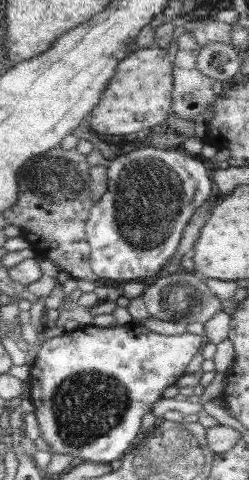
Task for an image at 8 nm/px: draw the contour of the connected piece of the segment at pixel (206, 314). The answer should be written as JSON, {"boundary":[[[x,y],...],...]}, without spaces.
{"boundary":[[[196,272],[173,273],[158,279],[154,285],[145,290],[142,297],[146,300],[152,317],[176,323],[194,324],[198,322],[206,325],[224,310],[224,300],[210,290],[210,286],[206,284],[207,279]]]}

